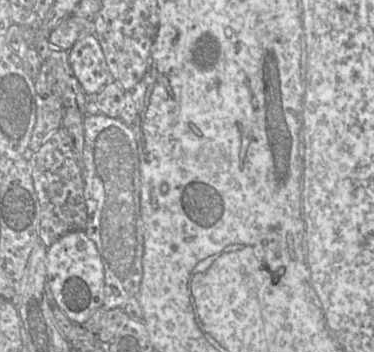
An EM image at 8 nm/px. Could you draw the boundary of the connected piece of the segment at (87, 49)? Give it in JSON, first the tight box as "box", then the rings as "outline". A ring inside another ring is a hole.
{"box":[68,34,112,94],"outline":[[[95,34],[79,39],[68,51],[70,66],[83,91],[98,94],[112,77],[105,55]]]}

